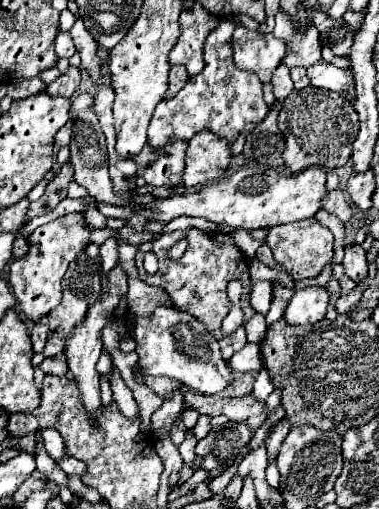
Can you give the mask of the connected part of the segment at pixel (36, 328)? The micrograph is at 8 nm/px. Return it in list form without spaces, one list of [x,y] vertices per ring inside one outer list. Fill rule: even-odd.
[[[44,316],[38,324],[32,326],[32,346],[34,346],[34,352],[42,352],[44,344],[46,344],[46,338],[48,338],[48,316]]]

